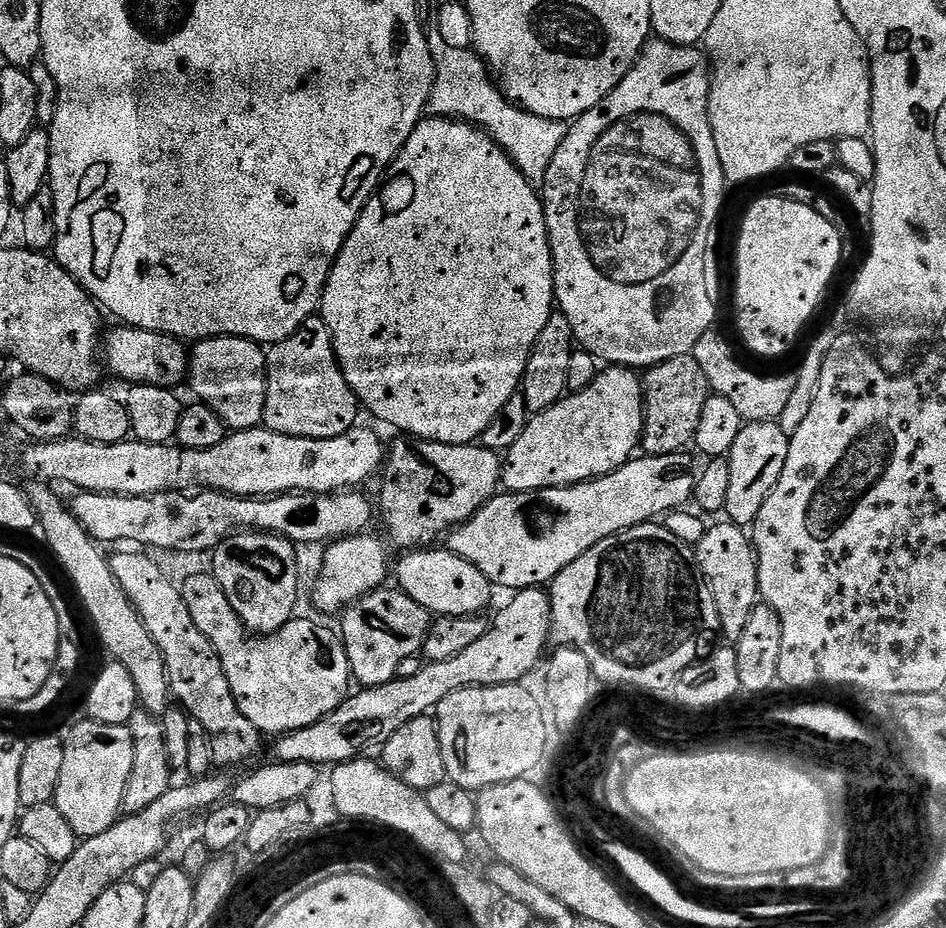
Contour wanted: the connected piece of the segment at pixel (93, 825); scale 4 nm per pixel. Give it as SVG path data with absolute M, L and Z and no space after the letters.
M87 718L81 719L81 724L76 724L69 730L68 736L63 737L64 753L62 754L62 775L58 778L58 790L56 791L56 799L54 801L57 810L62 814L62 818L66 818L66 822L70 822L70 830L74 830L77 837L87 838L94 834L102 834L102 830L110 830L110 826L114 826L117 820L121 819L122 813L120 807L124 801L126 794L126 782L130 782L130 770L134 770L134 738L127 724L107 724L106 722L98 722Z

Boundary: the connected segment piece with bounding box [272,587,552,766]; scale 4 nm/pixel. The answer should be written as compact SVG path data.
M543 587L526 588L515 593L516 596L500 613L491 617L488 632L473 642L462 654L454 654L454 658L446 658L446 662L428 662L410 678L397 678L386 682L382 686L373 688L360 688L353 691L342 703L330 714L326 714L318 722L306 726L302 730L285 732L283 736L275 737L272 752L277 761L282 764L290 762L306 762L317 766L335 766L345 764L348 760L355 760L365 754L372 754L372 751L383 749L390 738L406 722L410 722L419 716L429 715L440 705L442 698L454 694L463 688L493 688L503 684L520 684L536 668L536 663L543 661L546 656L544 647L552 636L552 598Z

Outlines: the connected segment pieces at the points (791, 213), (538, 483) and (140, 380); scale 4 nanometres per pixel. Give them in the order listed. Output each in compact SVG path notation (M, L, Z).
M764 196L749 206L736 240L736 328L750 351L760 356L780 356L795 342L836 276L844 252L840 231L837 225L822 218L811 203Z
M623 366L605 367L600 375L594 378L594 382L590 382L590 386L586 386L586 390L565 395L563 400L560 400L554 406L550 406L546 410L535 413L535 415L529 419L526 430L522 430L522 438L518 438L518 442L514 442L514 446L509 448L506 453L506 463L502 468L503 487L507 489L509 493L541 492L547 488L571 488L573 484L585 484L588 480L597 480L598 477L605 476L614 470L618 470L628 460L633 459L633 457L637 455L638 449L641 447L643 434L644 386L641 377L637 375L633 369L625 368Z
M116 326L116 329L109 336L107 333L102 340L102 360L107 371L109 368L118 379L128 380L129 385L145 384L179 389L179 384L188 380L189 359L190 352L185 341L154 330Z

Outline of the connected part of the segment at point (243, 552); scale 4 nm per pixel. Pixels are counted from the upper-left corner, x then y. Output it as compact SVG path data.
M241 530L233 532L210 553L212 577L222 586L226 598L230 598L230 606L238 614L241 624L249 633L268 636L276 632L286 622L294 618L292 612L296 608L296 599L300 596L300 560L296 557L297 545L285 536L275 536L273 532L258 532L255 530Z

